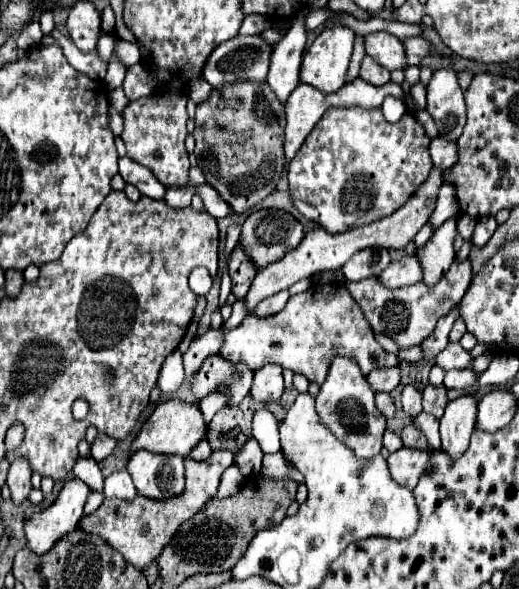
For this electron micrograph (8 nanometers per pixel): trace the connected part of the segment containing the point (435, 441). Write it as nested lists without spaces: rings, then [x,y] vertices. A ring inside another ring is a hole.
[[[421,413],[413,419],[414,424],[425,433],[429,445],[433,449],[441,447],[441,439],[439,439],[439,421],[435,417],[431,417],[429,413]]]

